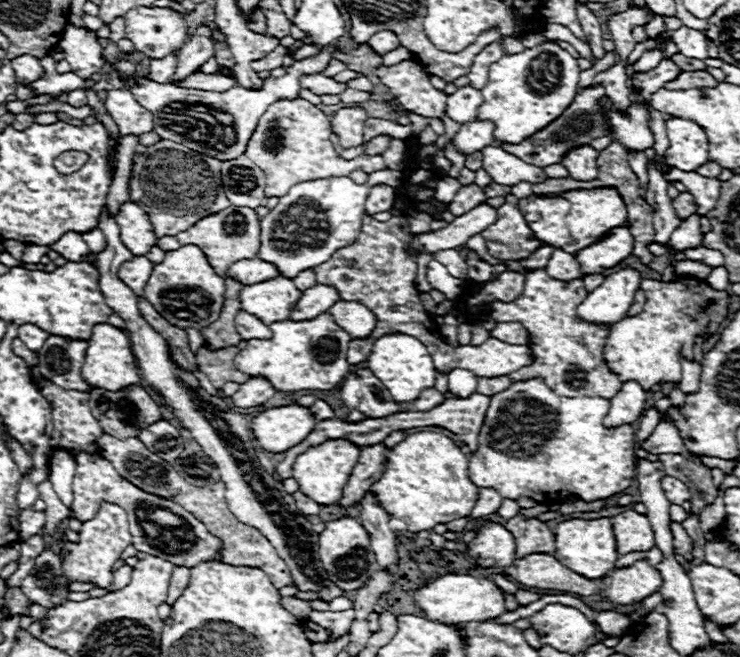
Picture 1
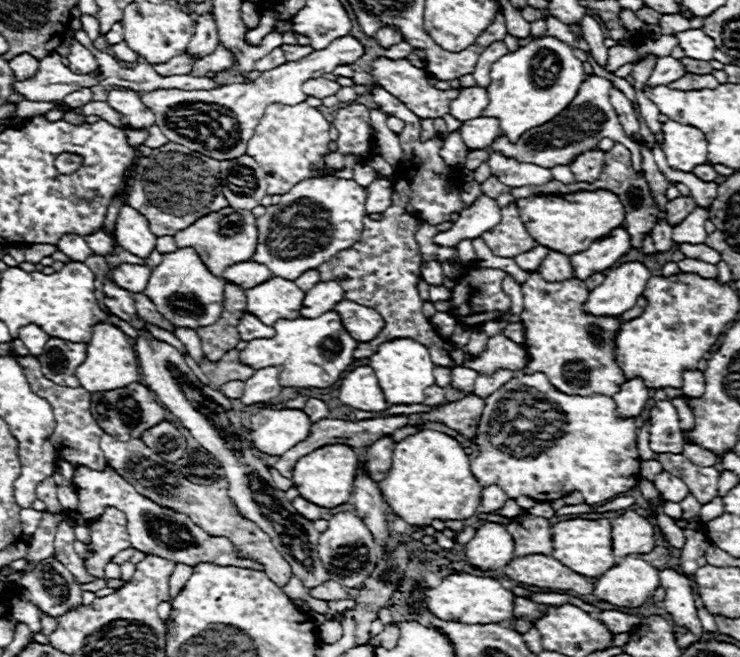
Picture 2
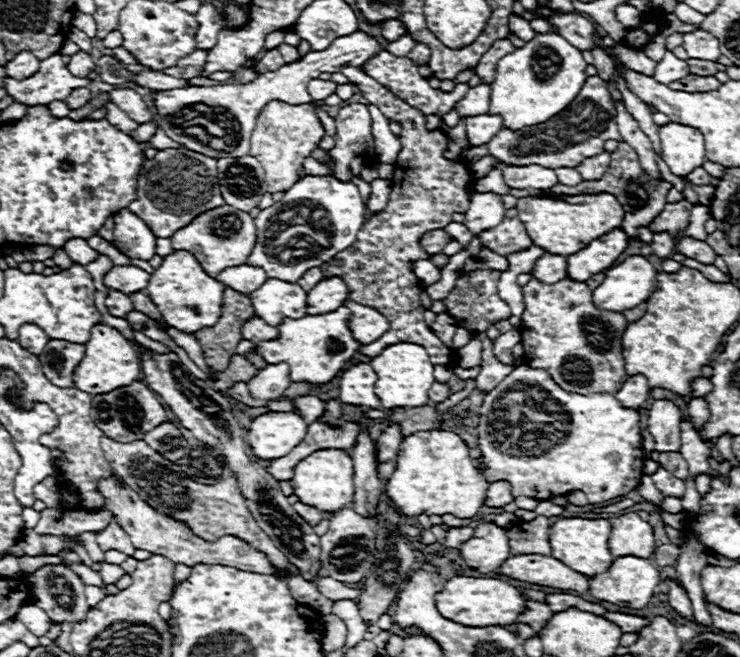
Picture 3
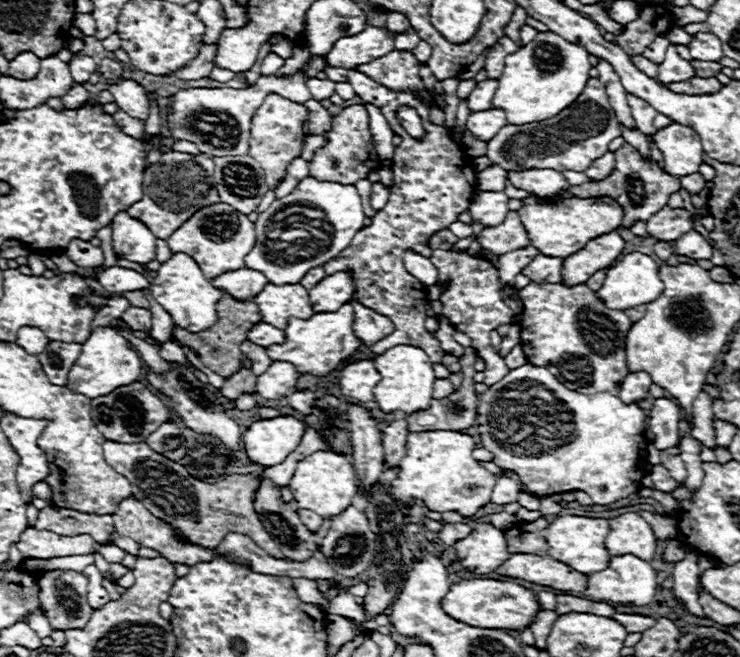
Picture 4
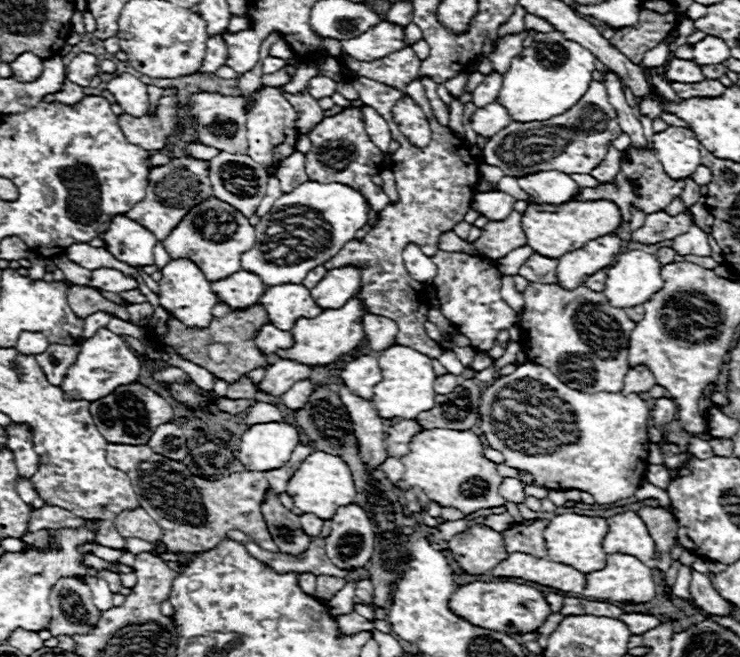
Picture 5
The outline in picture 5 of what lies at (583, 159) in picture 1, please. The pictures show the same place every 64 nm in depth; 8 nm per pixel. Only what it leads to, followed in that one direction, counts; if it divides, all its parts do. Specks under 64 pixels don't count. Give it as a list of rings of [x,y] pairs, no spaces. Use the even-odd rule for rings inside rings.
[[[611,145],[606,158],[590,172],[590,176],[596,178],[598,182],[610,182],[610,178],[614,178],[614,174],[618,174],[618,170],[620,170],[620,150],[616,150]]]

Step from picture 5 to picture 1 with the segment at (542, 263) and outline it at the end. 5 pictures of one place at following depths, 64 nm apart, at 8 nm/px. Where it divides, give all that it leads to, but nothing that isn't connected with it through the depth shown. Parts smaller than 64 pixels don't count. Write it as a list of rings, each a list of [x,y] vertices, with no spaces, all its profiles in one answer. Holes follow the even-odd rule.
[[[554,250],[554,254],[552,254],[546,270],[548,270],[548,274],[552,278],[562,281],[581,279],[584,276],[582,270],[580,270],[580,264],[576,260],[576,256],[568,254],[564,250]]]

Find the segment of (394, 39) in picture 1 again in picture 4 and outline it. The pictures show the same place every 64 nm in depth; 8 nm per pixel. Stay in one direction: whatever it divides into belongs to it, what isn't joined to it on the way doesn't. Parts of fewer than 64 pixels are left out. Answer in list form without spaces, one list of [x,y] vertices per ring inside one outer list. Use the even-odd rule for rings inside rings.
[[[390,12],[388,18],[386,18],[386,30],[392,32],[392,34],[402,34],[410,28],[410,22],[404,14],[398,14],[398,12]]]

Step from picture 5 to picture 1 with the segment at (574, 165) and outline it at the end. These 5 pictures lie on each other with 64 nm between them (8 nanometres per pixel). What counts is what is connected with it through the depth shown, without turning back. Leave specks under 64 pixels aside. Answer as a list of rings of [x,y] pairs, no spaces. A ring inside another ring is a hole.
[[[590,86],[586,90],[578,92],[578,98],[574,98],[574,102],[570,104],[570,108],[564,110],[564,114],[554,120],[550,126],[538,130],[538,134],[532,134],[526,142],[520,144],[500,144],[502,150],[506,150],[508,154],[514,154],[518,158],[522,158],[524,162],[536,164],[536,166],[550,166],[550,164],[558,164],[562,160],[562,156],[566,154],[566,150],[580,146],[580,144],[590,144],[592,138],[598,136],[608,136],[608,126],[604,116],[600,114],[598,108],[598,98],[604,96],[604,88],[602,86]],[[629,151],[628,162],[640,182],[640,195],[645,199],[648,184],[648,174],[646,169],[647,157],[644,152]]]

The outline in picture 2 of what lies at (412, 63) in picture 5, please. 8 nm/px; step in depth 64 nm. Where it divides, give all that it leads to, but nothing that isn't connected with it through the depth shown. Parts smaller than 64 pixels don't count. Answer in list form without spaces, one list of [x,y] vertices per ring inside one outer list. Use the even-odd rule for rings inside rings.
[[[388,58],[374,60],[374,78],[386,92],[394,94],[420,118],[442,118],[450,110],[450,100],[458,96],[458,90],[438,90],[432,84],[428,84],[426,70],[412,66],[406,58],[404,60],[388,60]]]

